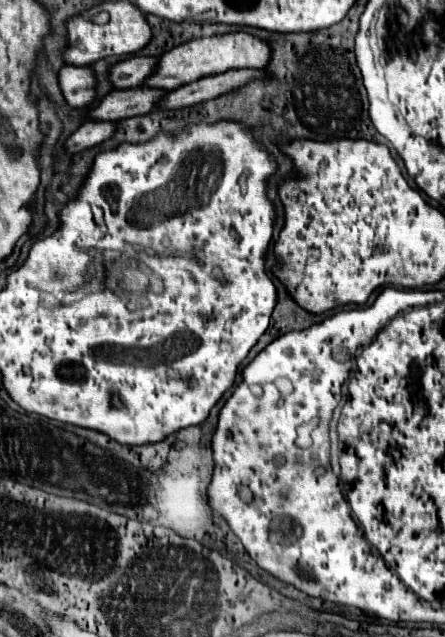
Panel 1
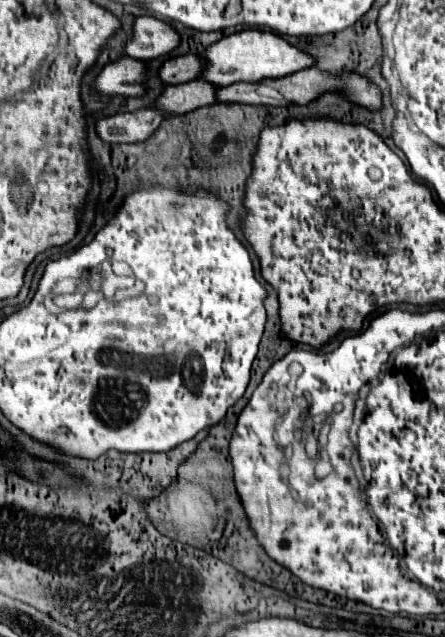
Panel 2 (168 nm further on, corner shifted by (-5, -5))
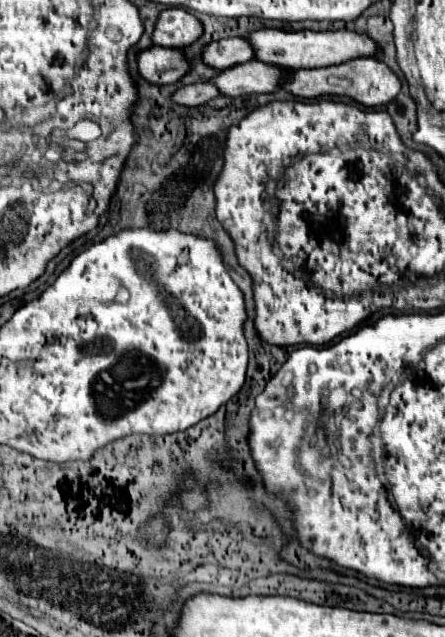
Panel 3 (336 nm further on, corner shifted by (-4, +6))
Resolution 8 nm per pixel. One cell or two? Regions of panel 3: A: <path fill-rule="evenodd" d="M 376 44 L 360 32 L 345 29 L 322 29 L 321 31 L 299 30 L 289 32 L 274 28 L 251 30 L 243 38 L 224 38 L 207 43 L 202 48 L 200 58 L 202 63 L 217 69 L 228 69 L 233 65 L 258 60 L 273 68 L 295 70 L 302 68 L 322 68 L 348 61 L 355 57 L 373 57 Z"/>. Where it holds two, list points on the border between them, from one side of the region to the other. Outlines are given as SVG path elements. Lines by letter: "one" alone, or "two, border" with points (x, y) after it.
A: two, border (242, 38), (249, 45), (254, 59)

